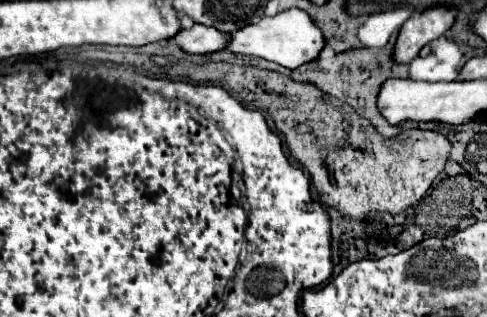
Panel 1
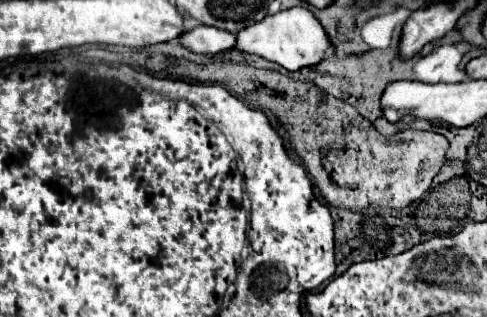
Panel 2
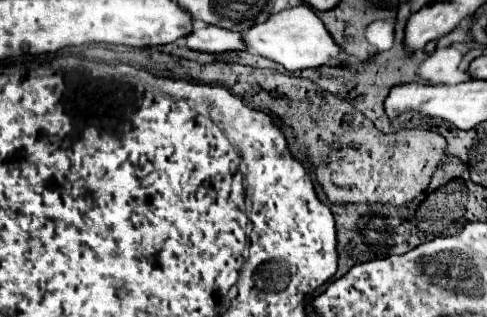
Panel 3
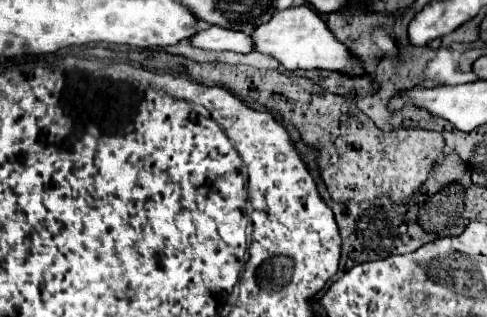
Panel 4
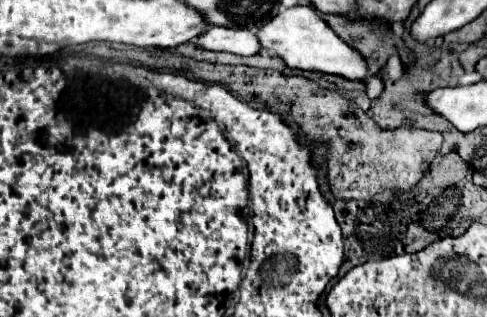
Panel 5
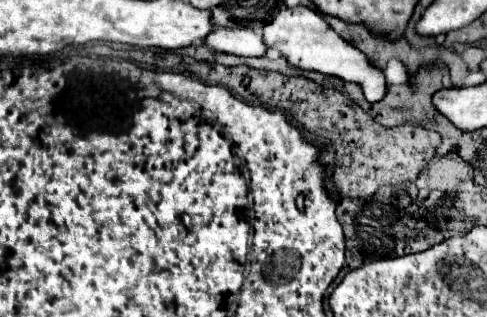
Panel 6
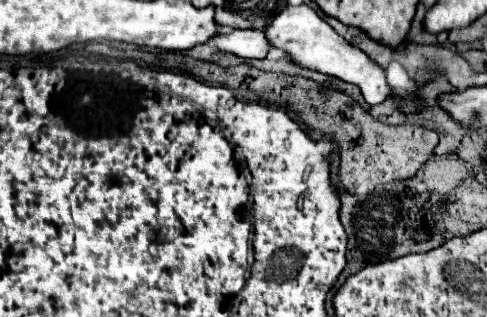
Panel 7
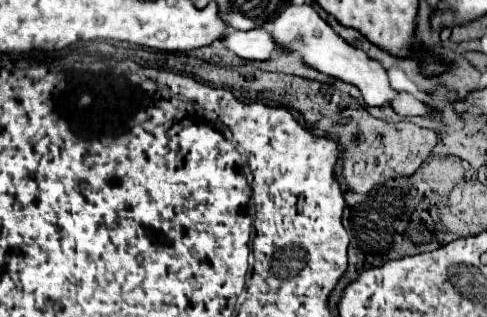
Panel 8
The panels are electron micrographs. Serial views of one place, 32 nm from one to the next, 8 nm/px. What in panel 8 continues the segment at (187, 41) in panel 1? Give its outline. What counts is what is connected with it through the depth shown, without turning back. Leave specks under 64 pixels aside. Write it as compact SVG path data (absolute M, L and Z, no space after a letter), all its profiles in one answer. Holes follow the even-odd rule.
M264 28L248 32L232 30L222 44L246 60L270 60L276 52L288 52L288 48L280 48Z

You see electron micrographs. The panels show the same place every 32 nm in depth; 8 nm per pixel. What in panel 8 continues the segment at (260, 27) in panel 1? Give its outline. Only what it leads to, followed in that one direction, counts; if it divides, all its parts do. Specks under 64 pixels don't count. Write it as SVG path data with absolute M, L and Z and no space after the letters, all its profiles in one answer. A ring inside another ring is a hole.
M302 4L302 6L288 6L274 22L272 22L272 38L286 46L292 54L300 56L308 66L316 68L318 72L324 72L328 76L340 78L348 84L354 84L362 96L364 102L368 106L380 106L380 104L392 104L394 112L398 116L430 116L434 118L436 114L432 114L432 108L422 104L420 100L416 100L412 94L408 92L396 92L390 82L388 82L388 72L384 70L384 66L372 58L366 56L364 50L350 46L348 42L340 40L340 36L320 18L320 14L310 6L310 4Z

